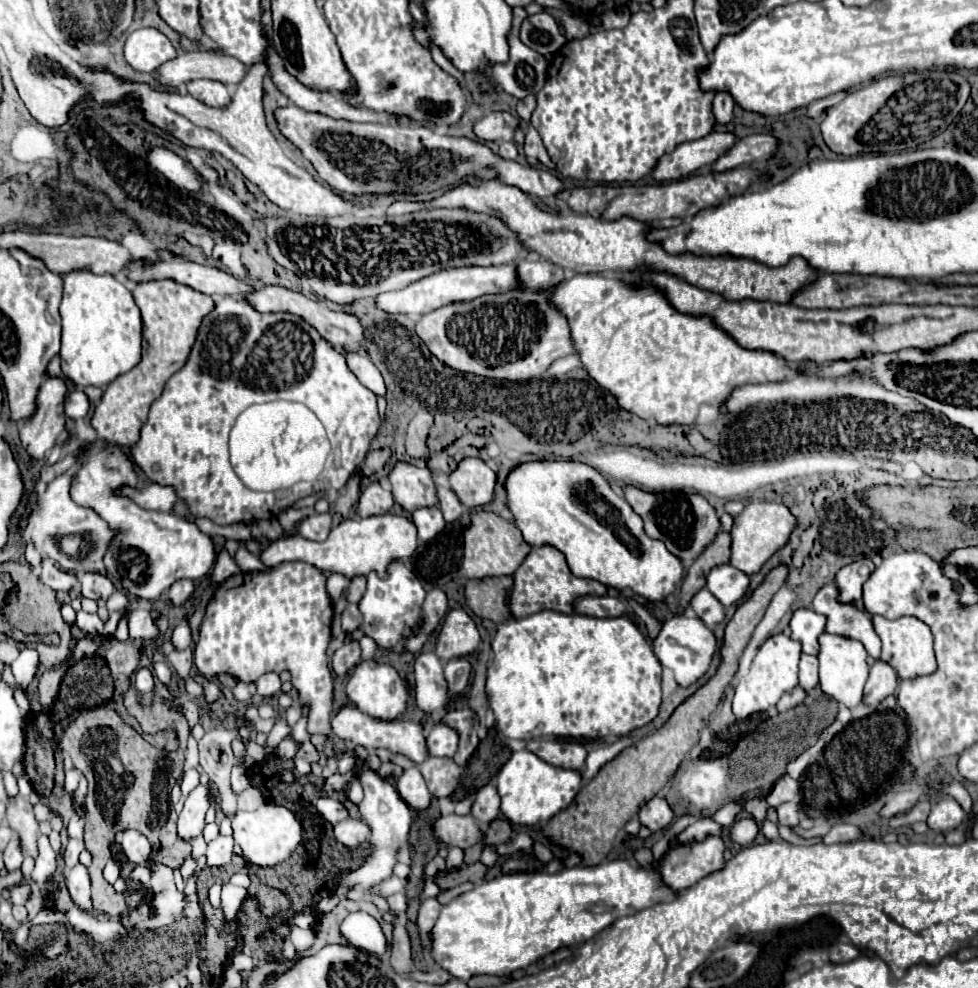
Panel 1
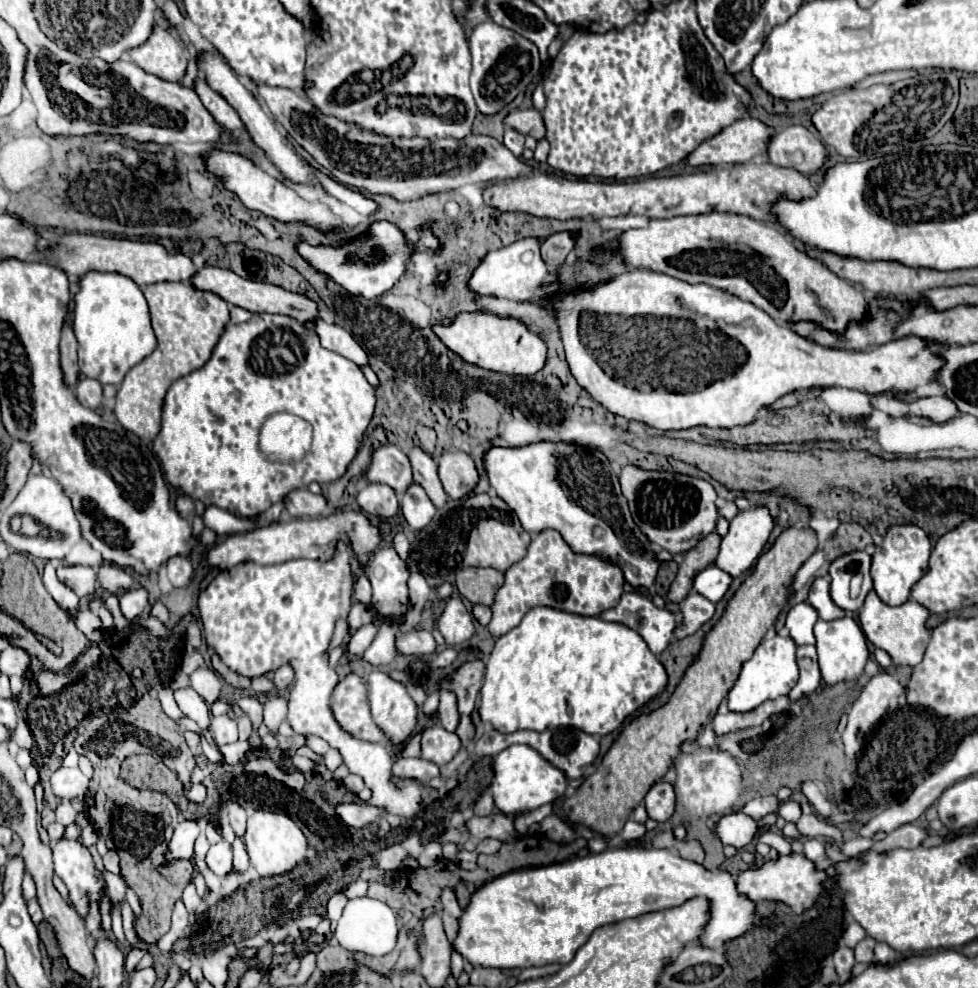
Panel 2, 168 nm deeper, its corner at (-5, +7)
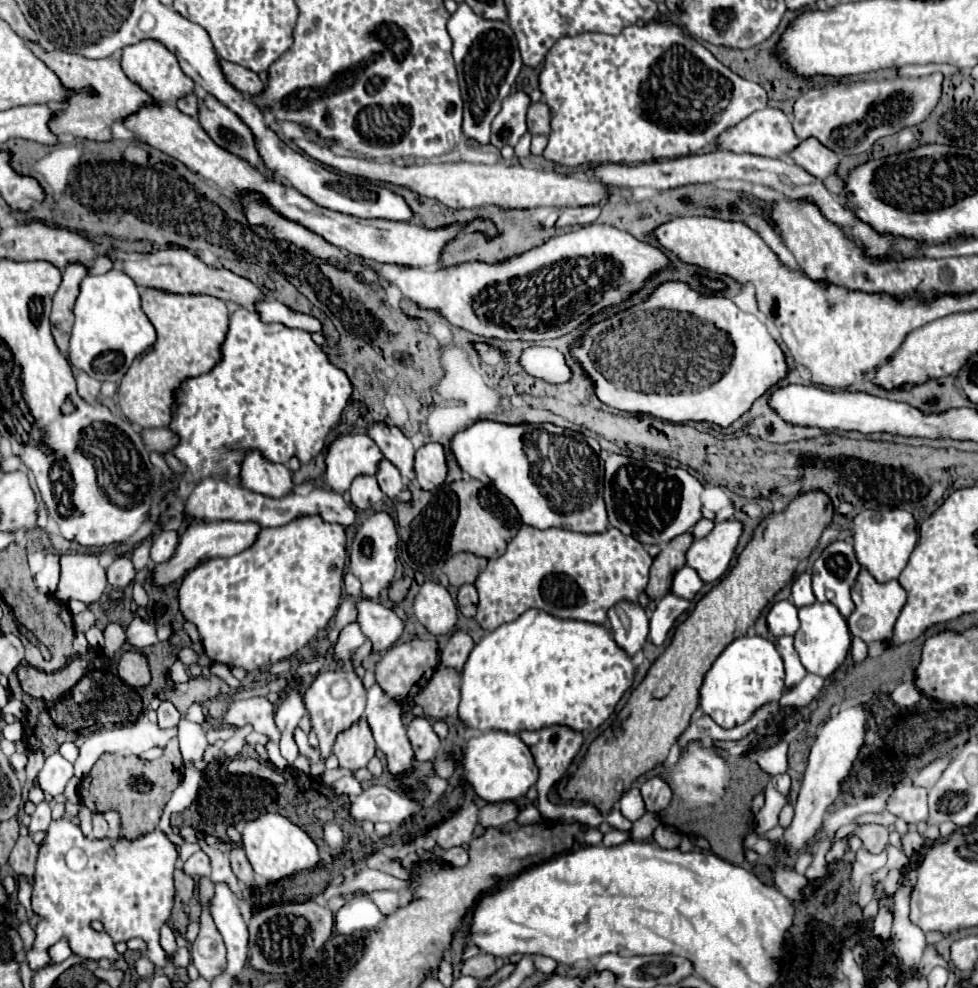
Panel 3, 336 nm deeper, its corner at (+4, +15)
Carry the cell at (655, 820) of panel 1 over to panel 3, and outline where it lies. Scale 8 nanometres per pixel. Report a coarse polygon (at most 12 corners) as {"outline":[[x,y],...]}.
{"outline":[[659,776],[641,784],[647,812],[671,802],[671,788]]}

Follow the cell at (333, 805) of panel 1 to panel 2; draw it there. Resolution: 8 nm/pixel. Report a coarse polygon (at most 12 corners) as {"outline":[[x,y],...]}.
{"outline":[[338,804],[336,814],[354,828],[384,812],[370,804]]}

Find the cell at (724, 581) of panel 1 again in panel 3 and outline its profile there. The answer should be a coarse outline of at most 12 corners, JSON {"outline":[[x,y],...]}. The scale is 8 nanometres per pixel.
{"outline":[[685,566],[675,572],[671,594],[693,600],[703,580]]}

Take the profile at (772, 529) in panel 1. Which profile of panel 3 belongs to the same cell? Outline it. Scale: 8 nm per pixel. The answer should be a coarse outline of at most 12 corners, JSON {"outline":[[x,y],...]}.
{"outline":[[715,524],[685,552],[687,566],[707,584],[721,578],[741,528]]}

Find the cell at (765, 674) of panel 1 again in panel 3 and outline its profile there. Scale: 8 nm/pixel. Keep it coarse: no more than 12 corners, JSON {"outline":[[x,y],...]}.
{"outline":[[733,640],[705,674],[699,708],[721,728],[783,696],[775,644]]}

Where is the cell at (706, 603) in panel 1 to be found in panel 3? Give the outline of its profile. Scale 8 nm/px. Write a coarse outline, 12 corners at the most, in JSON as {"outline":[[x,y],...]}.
{"outline":[[661,598],[649,618],[649,640],[661,646],[689,602]]}

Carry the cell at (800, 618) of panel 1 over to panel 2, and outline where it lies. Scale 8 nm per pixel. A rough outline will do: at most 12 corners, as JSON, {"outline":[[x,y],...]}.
{"outline":[[808,602],[790,608],[786,628],[796,644],[814,644],[818,612]]}

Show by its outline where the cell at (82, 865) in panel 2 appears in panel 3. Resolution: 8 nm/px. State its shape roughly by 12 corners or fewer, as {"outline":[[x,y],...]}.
{"outline":[[69,818],[39,846],[27,964],[61,938],[81,956],[93,920],[113,942],[159,928],[177,848],[161,830],[89,840]]}

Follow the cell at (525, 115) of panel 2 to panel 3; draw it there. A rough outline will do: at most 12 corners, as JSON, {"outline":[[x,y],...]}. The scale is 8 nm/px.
{"outline":[[545,102],[529,106],[529,134],[549,134],[551,112]]}

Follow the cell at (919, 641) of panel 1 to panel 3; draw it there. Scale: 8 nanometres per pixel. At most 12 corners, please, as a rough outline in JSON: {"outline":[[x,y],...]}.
{"outline":[[867,568],[855,580],[849,632],[889,640],[907,592]]}

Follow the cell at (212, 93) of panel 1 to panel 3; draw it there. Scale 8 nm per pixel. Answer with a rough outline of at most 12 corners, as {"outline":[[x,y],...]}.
{"outline":[[217,98],[199,102],[199,124],[217,146],[241,156],[267,178],[253,132]]}

